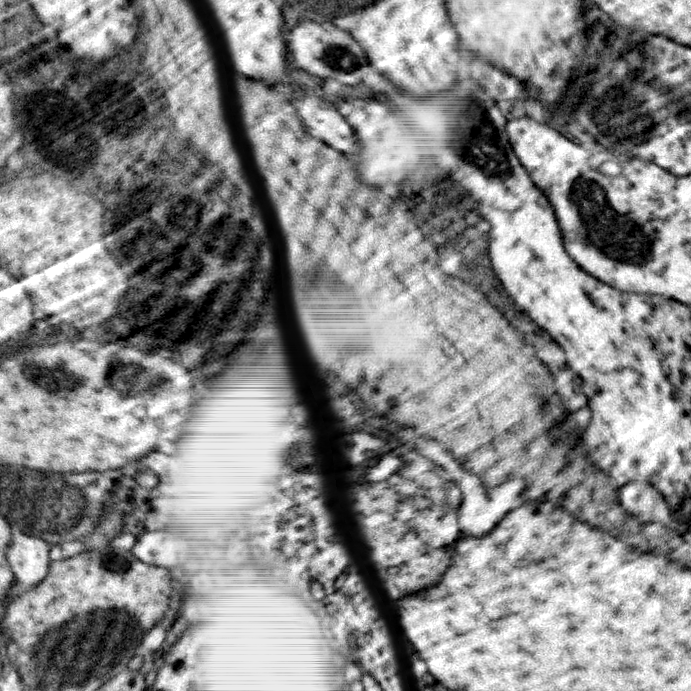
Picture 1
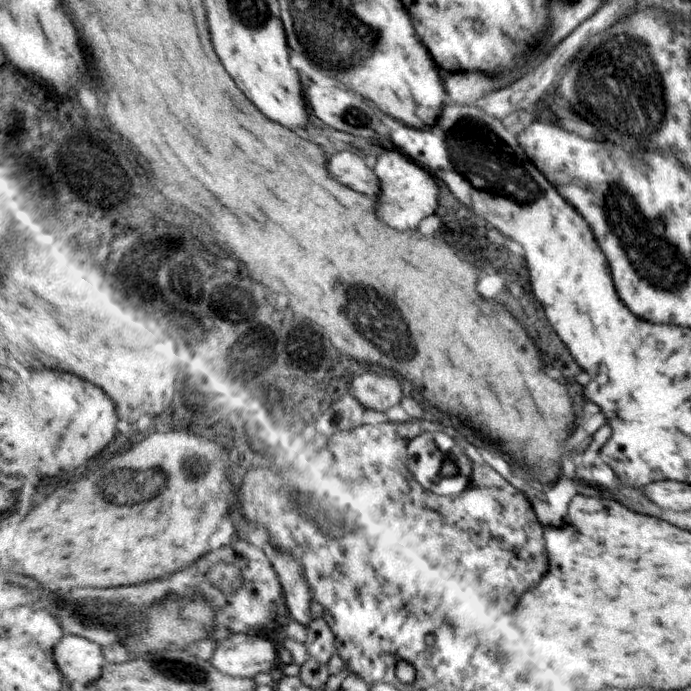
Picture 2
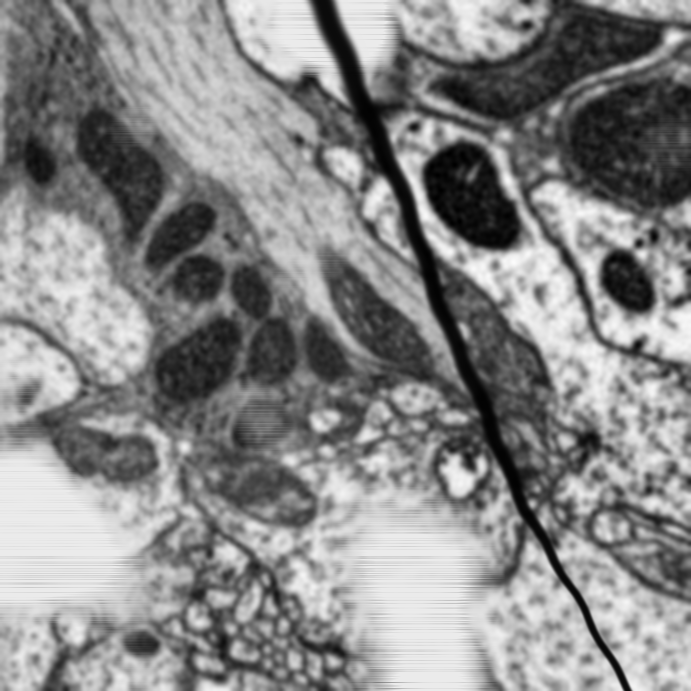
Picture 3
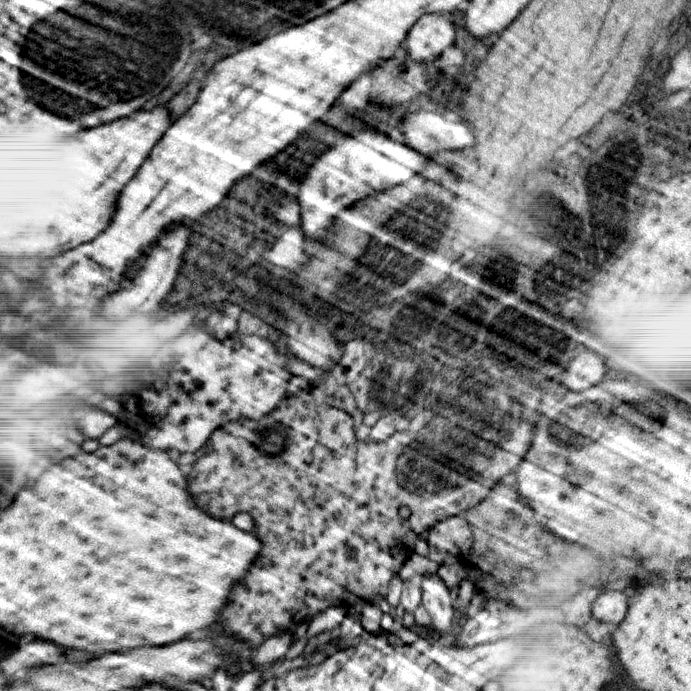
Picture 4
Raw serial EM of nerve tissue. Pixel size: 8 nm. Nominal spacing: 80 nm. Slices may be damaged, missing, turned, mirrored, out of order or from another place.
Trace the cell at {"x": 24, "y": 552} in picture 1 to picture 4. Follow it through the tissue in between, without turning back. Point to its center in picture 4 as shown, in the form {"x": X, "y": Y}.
{"x": 609, "y": 607}

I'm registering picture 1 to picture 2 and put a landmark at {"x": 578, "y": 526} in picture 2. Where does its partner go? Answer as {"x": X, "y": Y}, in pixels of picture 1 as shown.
{"x": 502, "y": 527}

